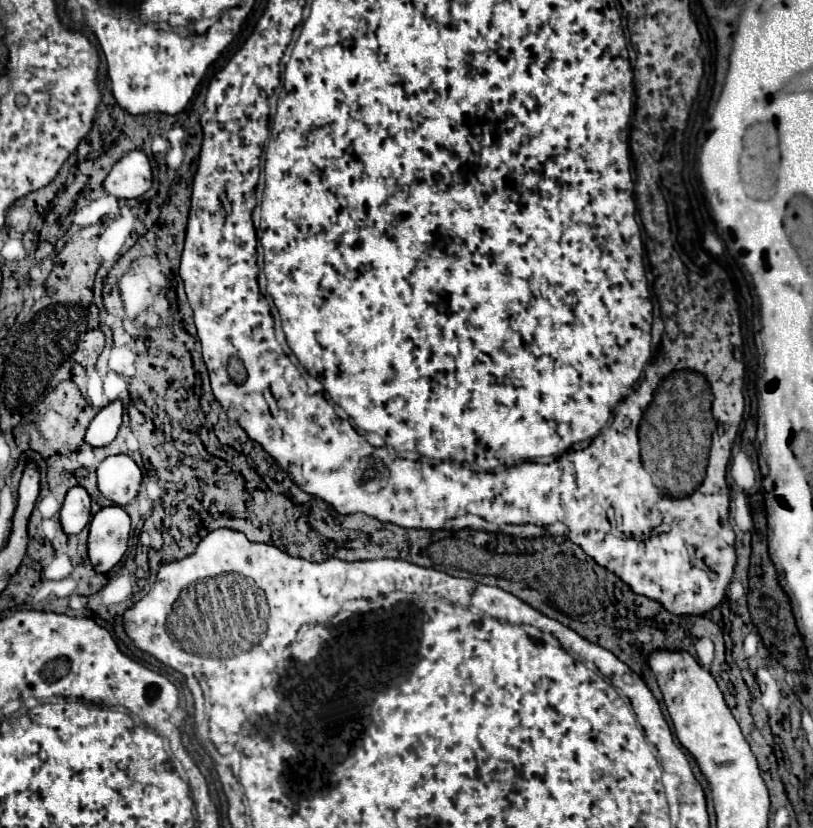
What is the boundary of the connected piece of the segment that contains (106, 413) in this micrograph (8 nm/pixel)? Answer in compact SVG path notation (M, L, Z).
M113 401L111 405L107 405L105 409L101 409L95 419L91 421L87 433L85 433L85 443L91 447L105 447L109 445L119 431L121 425L121 417L123 417L123 405L119 401Z

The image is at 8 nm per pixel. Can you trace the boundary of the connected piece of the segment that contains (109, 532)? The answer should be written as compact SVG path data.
M119 505L103 507L89 523L89 559L97 573L113 569L127 551L129 515Z

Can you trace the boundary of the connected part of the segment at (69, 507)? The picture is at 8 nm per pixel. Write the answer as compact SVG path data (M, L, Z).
M73 487L61 507L61 527L67 535L77 535L91 519L91 499L83 487Z

